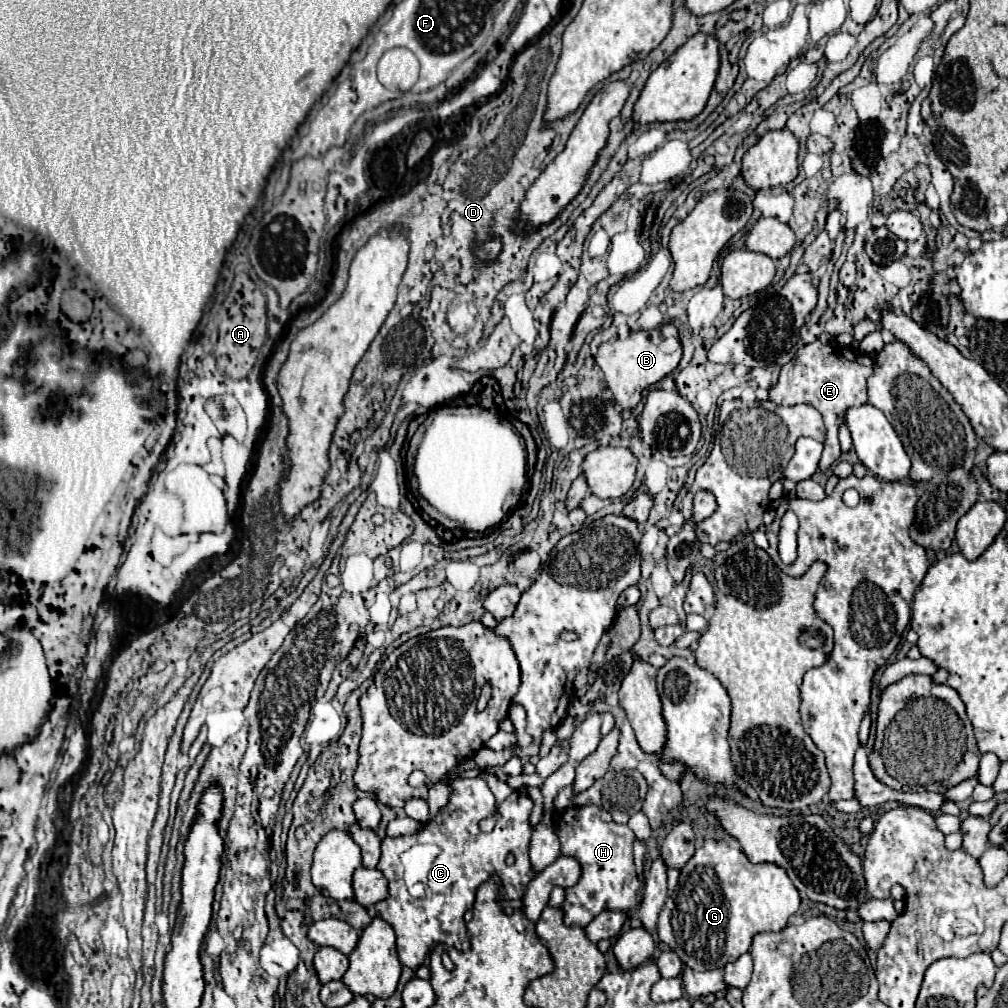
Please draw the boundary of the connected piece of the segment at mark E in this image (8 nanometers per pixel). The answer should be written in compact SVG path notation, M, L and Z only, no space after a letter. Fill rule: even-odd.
M813 341L797 351L793 361L789 361L779 375L777 385L771 387L769 399L777 405L811 405L815 407L825 421L825 449L819 461L819 471L829 469L841 457L839 447L839 427L845 425L845 413L849 407L867 403L865 379L875 373L875 359L861 353L855 347L841 347L835 343Z

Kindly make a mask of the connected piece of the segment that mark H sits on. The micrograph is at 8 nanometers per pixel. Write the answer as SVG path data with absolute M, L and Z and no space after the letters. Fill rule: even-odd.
M597 805L569 807L565 813L555 815L555 825L561 839L561 853L575 857L583 869L579 883L565 889L565 923L587 927L605 909L631 909L637 903L637 889L641 885L633 865L633 831L627 825L601 821L601 811Z

